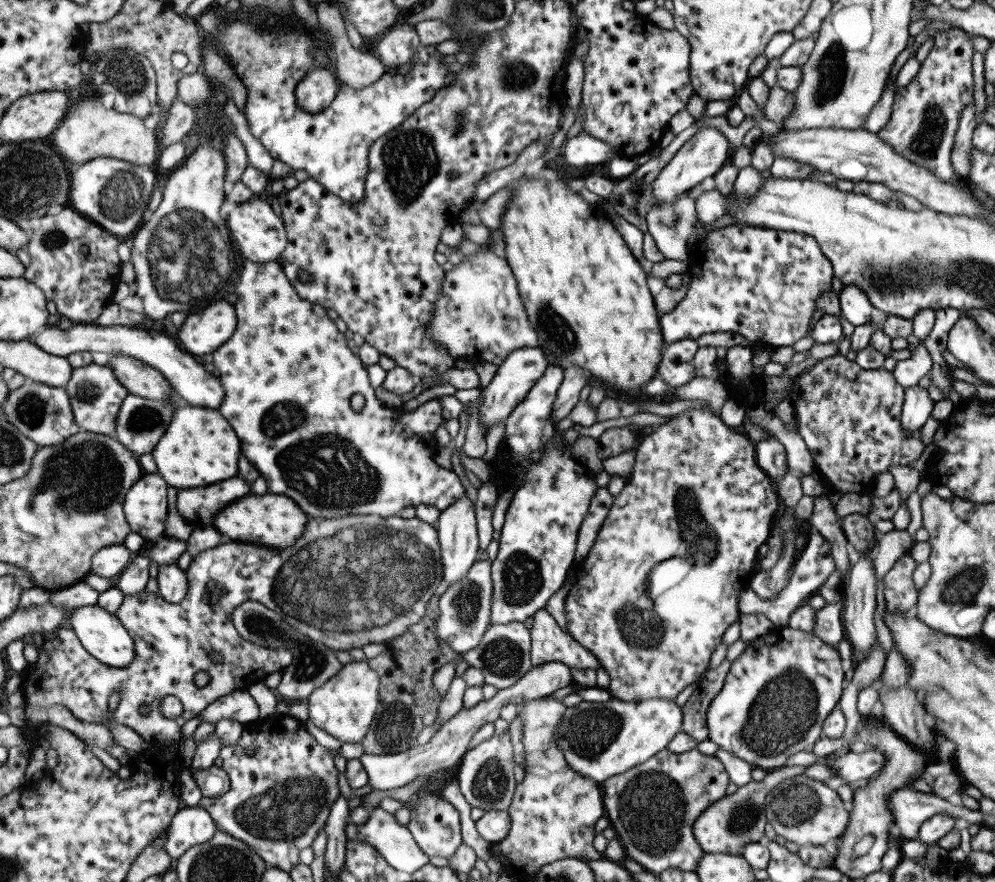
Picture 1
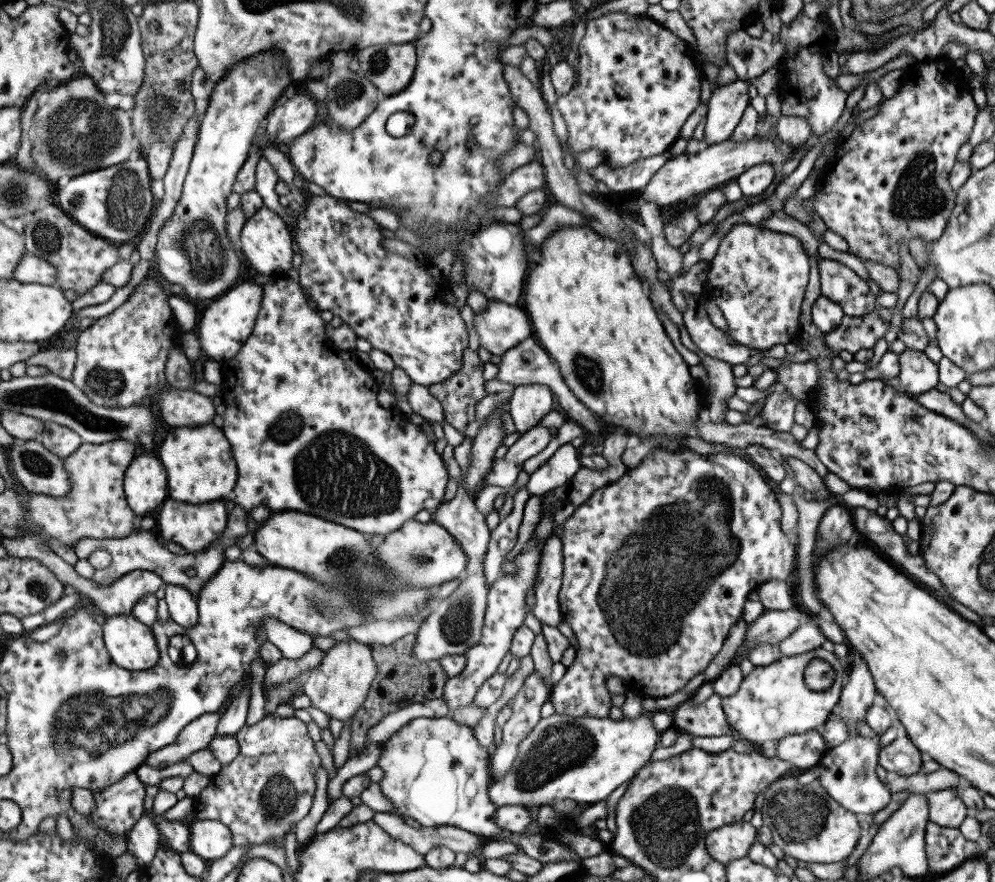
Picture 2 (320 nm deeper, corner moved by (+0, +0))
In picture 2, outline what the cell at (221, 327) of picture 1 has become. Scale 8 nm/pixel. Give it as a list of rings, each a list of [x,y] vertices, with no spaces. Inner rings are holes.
[[[246,282],[232,287],[227,294],[223,295],[223,298],[211,303],[211,306],[199,317],[194,330],[199,339],[201,351],[213,361],[224,362],[235,358],[255,331],[259,313],[262,312],[263,301],[264,285]]]

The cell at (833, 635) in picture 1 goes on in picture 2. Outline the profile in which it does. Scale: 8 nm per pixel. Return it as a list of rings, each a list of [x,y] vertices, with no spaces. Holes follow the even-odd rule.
[[[804,619],[787,638],[784,638],[776,645],[779,649],[780,657],[793,656],[820,647],[824,640],[826,638],[824,638],[824,634],[818,629],[814,619]]]

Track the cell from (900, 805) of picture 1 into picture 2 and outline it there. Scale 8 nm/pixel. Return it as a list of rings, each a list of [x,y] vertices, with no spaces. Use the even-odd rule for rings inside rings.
[[[879,734],[874,739],[867,739],[857,736],[855,739],[846,739],[843,743],[834,748],[827,749],[827,752],[819,759],[816,765],[817,781],[823,790],[837,803],[843,806],[845,811],[850,811],[855,816],[873,815],[886,808],[891,792],[883,785],[877,775],[875,767],[878,764],[877,754],[879,752]]]

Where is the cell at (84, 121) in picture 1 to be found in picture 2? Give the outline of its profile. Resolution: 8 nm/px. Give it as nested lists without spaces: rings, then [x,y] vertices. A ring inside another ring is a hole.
[[[84,76],[59,84],[37,101],[31,156],[45,170],[44,175],[47,178],[59,180],[61,176],[69,176],[69,178],[81,176],[127,162],[140,153],[133,130],[131,111],[109,106],[105,102],[105,92],[94,78]],[[51,142],[55,142],[55,150],[49,150],[48,146]]]

